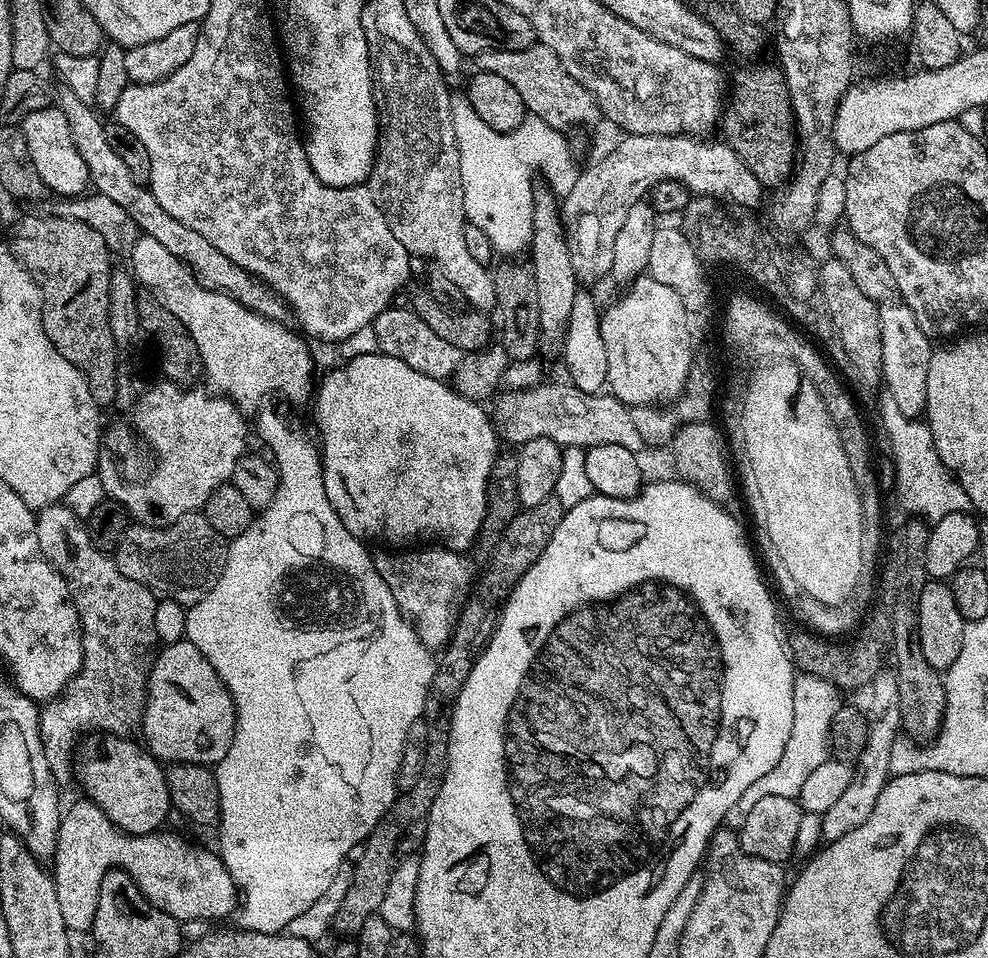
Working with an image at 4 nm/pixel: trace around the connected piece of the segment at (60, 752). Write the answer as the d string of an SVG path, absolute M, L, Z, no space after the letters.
M63 502L59 504L51 504L45 508L39 509L35 513L36 529L38 530L38 546L42 550L42 554L54 566L54 570L58 570L62 574L62 578L68 587L68 594L71 596L74 606L78 610L78 618L80 619L80 633L82 634L82 666L80 672L68 683L68 687L60 693L54 700L49 700L40 708L40 737L42 738L42 746L46 758L50 762L53 773L60 774L60 771L68 764L68 751L76 744L76 739L79 738L83 732L88 732L93 728L96 732L101 734L111 734L113 737L128 738L133 735L132 731L141 727L144 719L144 703L148 697L148 675L152 669L152 662L154 653L158 648L158 639L154 628L154 610L158 597L155 592L150 591L146 586L142 586L138 582L134 582L134 578L126 578L126 574L122 574L122 570L118 570L115 559L109 553L98 550L92 545L92 539L88 533L85 521L73 514L67 505Z

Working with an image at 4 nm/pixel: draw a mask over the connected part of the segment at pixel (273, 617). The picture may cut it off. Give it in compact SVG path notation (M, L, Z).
M260 410L255 413L254 432L260 435L260 440L269 448L271 459L276 465L277 472L280 473L280 481L278 482L278 490L274 494L274 498L267 504L264 509L255 517L254 526L246 529L242 534L238 534L228 546L228 557L224 563L222 574L218 578L218 582L214 582L212 589L194 605L187 609L184 618L184 635L190 643L198 646L198 650L202 650L202 654L206 658L206 662L210 662L210 666L214 666L216 673L222 678L222 682L226 686L226 690L230 690L232 701L236 707L236 733L230 742L230 750L226 754L226 758L222 758L220 763L215 765L214 771L216 781L218 782L218 790L220 791L220 819L218 821L218 829L220 828L220 848L218 847L218 855L224 861L226 870L233 876L233 880L239 889L239 895L242 897L242 907L239 909L238 917L240 916L239 927L245 932L278 932L283 933L286 929L287 935L294 938L304 938L313 942L319 942L324 935L327 934L328 928L333 927L338 910L343 906L346 898L346 890L350 890L350 882L352 881L353 865L346 862L352 848L359 848L367 840L368 835L374 830L374 826L384 817L386 810L396 801L398 795L397 780L399 778L399 766L402 762L403 744L406 742L407 731L410 726L421 717L424 716L424 703L428 701L428 693L432 690L432 679L436 673L436 660L433 653L421 642L420 635L416 633L416 629L406 619L403 612L396 607L396 599L392 596L392 591L388 589L388 584L380 577L376 569L376 562L373 553L367 552L365 541L359 540L354 534L350 534L350 530L346 530L346 526L338 518L338 514L334 514L334 506L330 506L330 498L326 498L326 486L324 485L324 462L322 452L319 447L316 448L299 432L296 428L291 428L288 425L288 420L284 416L279 416L276 412L264 412Z

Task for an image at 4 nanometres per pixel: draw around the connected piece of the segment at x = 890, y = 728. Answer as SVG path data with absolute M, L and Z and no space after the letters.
M881 670L872 683L866 689L868 695L868 708L866 707L866 719L868 722L868 737L864 743L858 759L854 764L852 781L846 790L838 797L838 802L830 806L821 818L821 834L825 841L831 842L842 838L842 834L850 834L874 810L874 802L878 802L878 794L887 786L890 773L890 746L901 735L900 727L900 703L898 702L898 686L896 685L896 673L892 670Z

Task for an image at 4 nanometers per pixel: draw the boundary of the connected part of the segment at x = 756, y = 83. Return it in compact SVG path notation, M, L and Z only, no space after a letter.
M748 62L745 68L737 70L730 76L730 95L722 108L723 139L754 170L756 177L760 179L761 185L779 185L787 181L794 171L794 165L798 160L798 137L794 131L792 119L792 107L788 97L788 87L784 84L783 75L779 67L768 64L756 64L760 62Z

